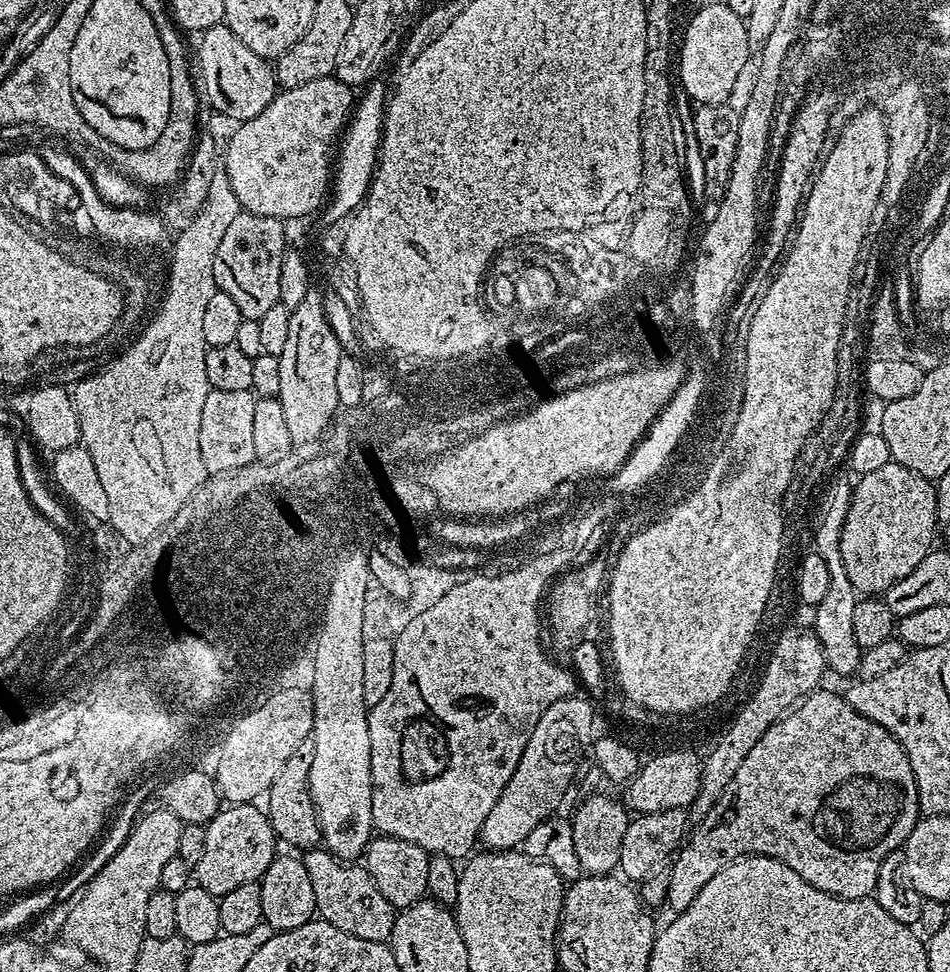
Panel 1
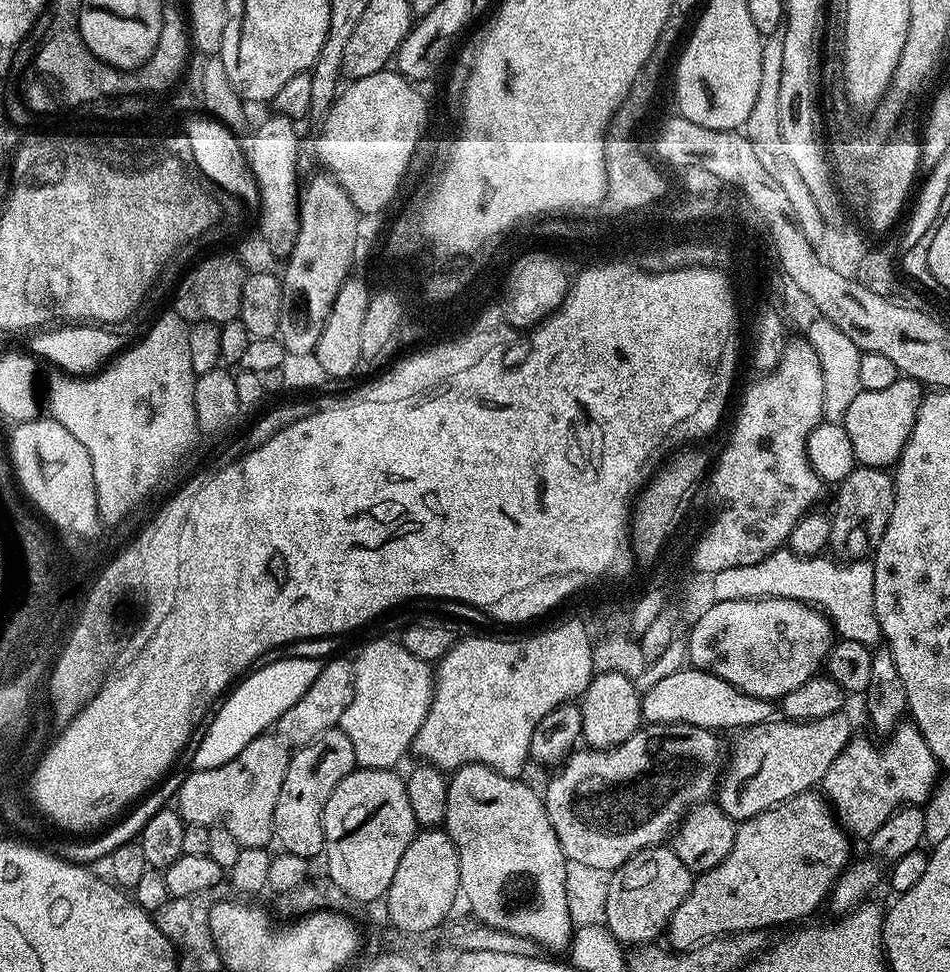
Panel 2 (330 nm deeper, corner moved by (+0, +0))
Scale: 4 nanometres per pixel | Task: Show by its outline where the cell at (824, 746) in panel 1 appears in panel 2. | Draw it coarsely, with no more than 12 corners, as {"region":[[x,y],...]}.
{"region":[[816,790],[743,821],[667,943],[810,915],[848,867]]}

